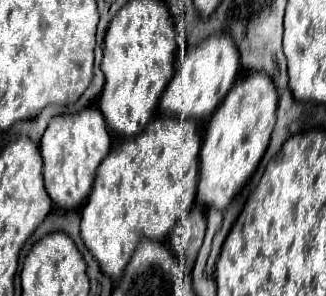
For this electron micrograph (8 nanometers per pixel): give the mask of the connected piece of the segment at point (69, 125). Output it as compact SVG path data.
M89 105L75 115L57 115L49 121L49 127L41 139L43 179L45 189L57 207L75 209L85 203L95 179L95 169L109 153L109 147L109 129L95 105Z

